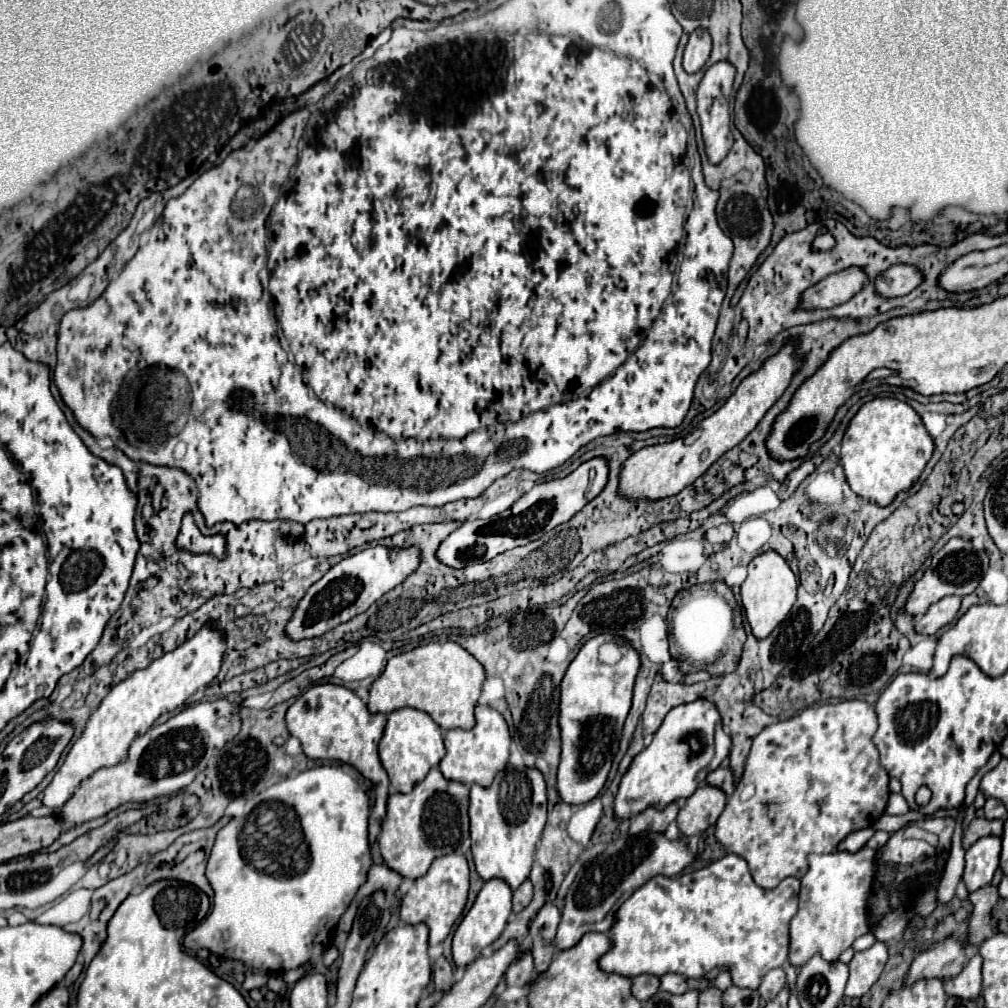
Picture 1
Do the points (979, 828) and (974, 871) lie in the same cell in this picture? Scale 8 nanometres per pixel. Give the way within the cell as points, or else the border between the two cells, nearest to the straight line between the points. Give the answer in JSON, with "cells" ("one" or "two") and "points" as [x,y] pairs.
{"cells":"two","points":[[966,850],[969,847],[971,847],[971,845],[973,845],[975,841],[981,839],[981,837],[995,836],[1002,838]]}

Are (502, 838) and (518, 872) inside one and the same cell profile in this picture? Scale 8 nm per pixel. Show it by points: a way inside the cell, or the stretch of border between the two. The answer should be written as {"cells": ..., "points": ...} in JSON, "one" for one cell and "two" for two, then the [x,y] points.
{"cells":"one","points":[[510,869]]}

